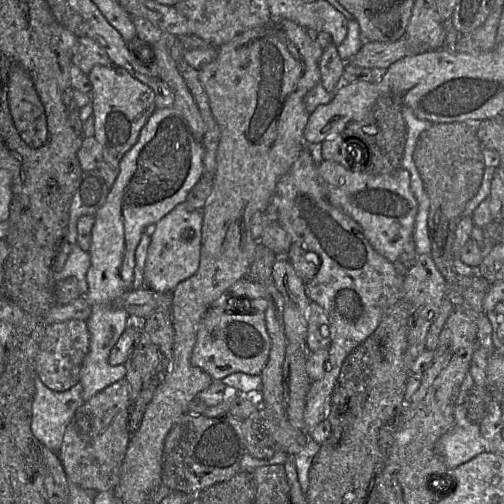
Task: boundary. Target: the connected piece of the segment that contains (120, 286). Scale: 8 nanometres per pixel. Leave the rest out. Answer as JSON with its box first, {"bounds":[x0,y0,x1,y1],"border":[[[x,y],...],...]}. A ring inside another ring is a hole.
{"bounds":[79,106,204,402],"border":[[[172,106],[154,110],[137,142],[120,160],[119,174],[104,204],[96,212],[91,230],[91,265],[86,273],[88,291],[85,295],[91,304],[91,313],[86,319],[90,342],[79,380],[84,402],[125,378],[124,364],[112,366],[108,357],[131,318],[126,311],[114,308],[112,303],[124,292],[131,291],[134,253],[142,233],[175,206],[185,202],[191,188],[204,175],[203,153],[203,141],[201,143],[193,137],[183,114]]]}

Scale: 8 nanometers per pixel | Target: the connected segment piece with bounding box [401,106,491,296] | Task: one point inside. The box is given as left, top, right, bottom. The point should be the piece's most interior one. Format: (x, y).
(445, 161)

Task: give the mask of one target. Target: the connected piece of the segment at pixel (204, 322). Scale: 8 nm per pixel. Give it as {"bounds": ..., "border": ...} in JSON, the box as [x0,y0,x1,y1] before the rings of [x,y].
{"bounds":[191,297,271,382],"border":[[[230,297],[224,306],[210,307],[199,324],[191,364],[201,368],[215,382],[233,373],[260,375],[271,349],[265,320],[267,306],[265,298]]]}

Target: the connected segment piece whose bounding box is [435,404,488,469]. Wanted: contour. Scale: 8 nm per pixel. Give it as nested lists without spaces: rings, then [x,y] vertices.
[[[463,404],[455,405],[454,419],[454,426],[435,446],[436,453],[450,469],[455,469],[475,456],[488,452],[487,444],[480,433],[480,424],[475,424],[467,418]]]

